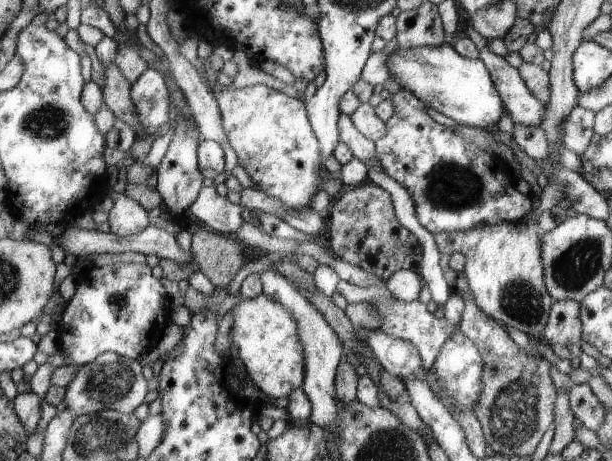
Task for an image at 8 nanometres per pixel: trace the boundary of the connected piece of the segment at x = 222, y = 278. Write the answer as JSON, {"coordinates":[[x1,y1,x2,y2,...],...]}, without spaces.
{"coordinates":[[199,229,192,235,190,252,198,269,211,283,216,292,225,289,235,273,243,267,243,249,235,239]]}

